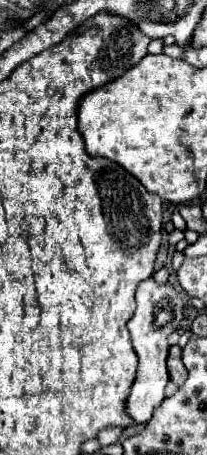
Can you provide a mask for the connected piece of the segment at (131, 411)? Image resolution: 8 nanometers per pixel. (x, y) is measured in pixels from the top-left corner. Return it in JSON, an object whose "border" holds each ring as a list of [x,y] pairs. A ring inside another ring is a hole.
{"border":[[[154,279],[142,281],[136,291],[136,313],[128,321],[128,331],[132,337],[132,347],[138,355],[138,371],[134,385],[130,389],[130,395],[126,399],[126,413],[132,417],[134,425],[146,423],[152,417],[152,411],[164,401],[164,389],[168,383],[168,369],[166,369],[166,357],[168,357],[168,335],[180,327],[180,321],[184,317],[186,299],[184,293],[172,285],[164,283],[158,285]]]}

